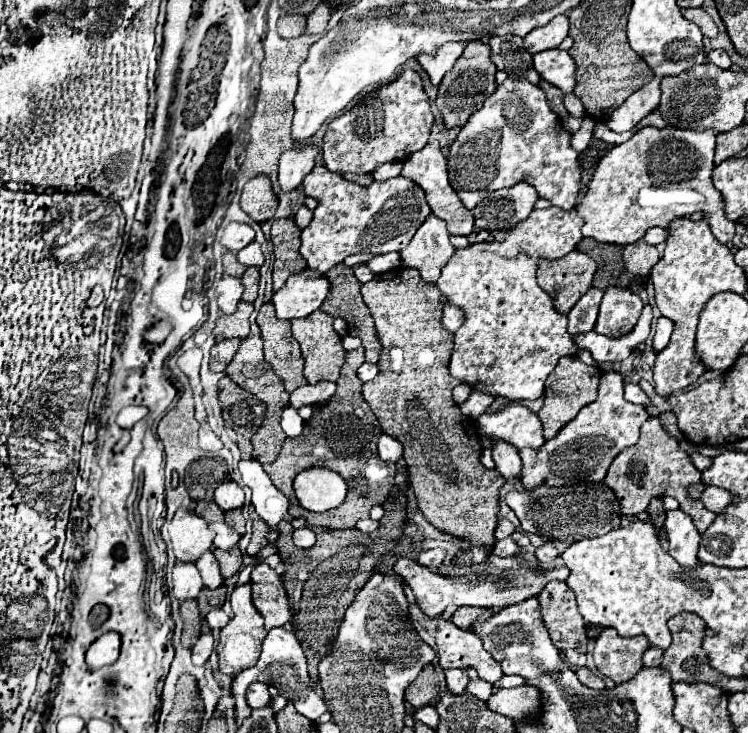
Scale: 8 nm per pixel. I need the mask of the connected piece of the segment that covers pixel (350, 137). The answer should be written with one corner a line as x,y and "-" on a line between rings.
404,70
394,82
366,94
346,114
328,124
322,144
322,158
328,170
344,174
370,174
376,166
392,160
406,160
428,142
434,116
422,78
416,70

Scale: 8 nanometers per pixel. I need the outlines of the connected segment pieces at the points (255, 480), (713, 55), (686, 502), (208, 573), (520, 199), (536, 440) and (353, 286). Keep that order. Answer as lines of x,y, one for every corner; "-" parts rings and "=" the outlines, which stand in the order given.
240,460
238,464
242,482
252,490
252,506
256,514
270,526
268,544
278,538
278,522
288,514
288,498
272,484
270,476
262,470
258,460
=
710,50
706,58
708,58
708,62
716,64
722,70
728,70
732,66
732,62
730,62
730,58
728,58
728,54
724,50
=
648,418
642,424
640,430
640,440
632,446
632,448
624,448
612,462
604,484
610,486
620,504
622,504
622,514
624,516
636,516
640,512
646,510
646,506
650,504
650,498
664,498
664,496
672,496
680,502
680,508
686,510
692,518
694,524
700,532
706,530
706,526
710,526
710,522
714,520
714,512
704,510
700,500
690,500
688,498
688,486
698,484
700,482
700,472
694,468
692,460
688,454
684,454
684,450
680,448
680,444
670,438
666,434
666,430
660,426
658,418
=
206,550
206,554
202,554
202,558
198,558
196,566
198,566
200,574
202,574
202,580
204,580
204,586
206,586
206,588
214,590
214,588
218,588
218,586
224,582
222,574
220,574
218,560
214,558
212,550
=
526,182
496,190
490,200
478,202
474,208
476,228
484,230
510,230
514,224
526,220
534,210
538,194
=
522,404
506,406
496,414
482,414
476,420
478,432
488,438
508,440
518,450
524,447
540,448
546,441
542,436
542,422
538,414
=
346,264
334,266
326,274
326,278
332,284
326,300
326,312
334,318
340,316
346,320
350,336
362,338
362,346
366,348
366,362
376,364
380,356
380,342
376,338
374,320
362,302
362,284
356,280
352,268
348,268

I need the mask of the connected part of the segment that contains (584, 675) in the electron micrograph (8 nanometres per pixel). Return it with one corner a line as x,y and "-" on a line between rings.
586,666
576,668
576,674
578,674
578,678
580,678
580,682
582,682
584,686
594,688
594,690
602,690
602,688
604,688
604,680
602,680
600,676
592,674
592,672
590,672

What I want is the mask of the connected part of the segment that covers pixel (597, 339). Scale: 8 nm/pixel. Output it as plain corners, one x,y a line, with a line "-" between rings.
646,304
638,318
638,324
628,334
620,338
606,338
596,332
588,332
574,338
574,342
576,346
588,350
596,362
620,362
620,360
626,360
640,342
646,341
651,321
652,306

